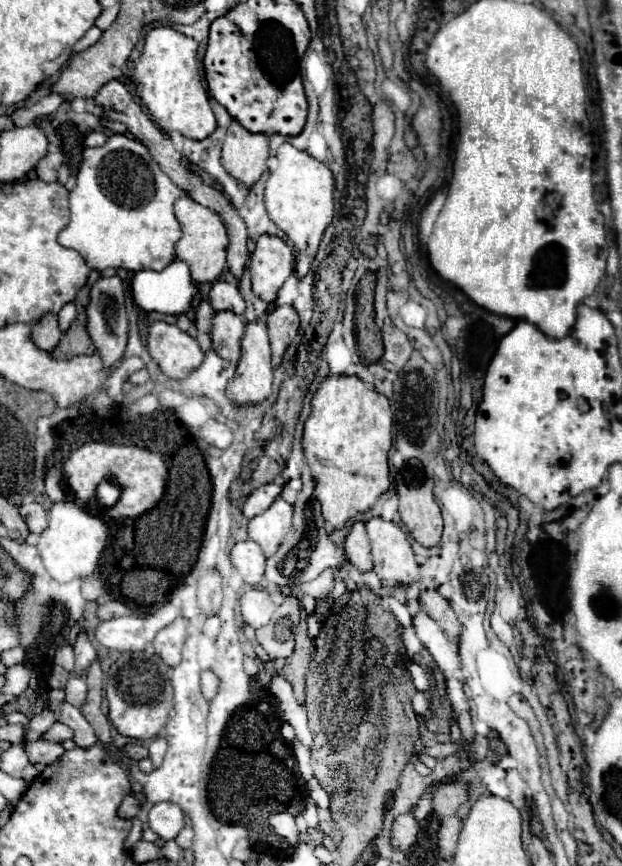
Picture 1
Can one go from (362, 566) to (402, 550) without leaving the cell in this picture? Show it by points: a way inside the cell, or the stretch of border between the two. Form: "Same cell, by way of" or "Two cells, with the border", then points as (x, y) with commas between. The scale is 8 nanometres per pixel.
Two cells, with the border (361, 522), (360, 523), (364, 523), (366, 535), (368, 535), (368, 539), (370, 539), (371, 554), (373, 557), (373, 570)

